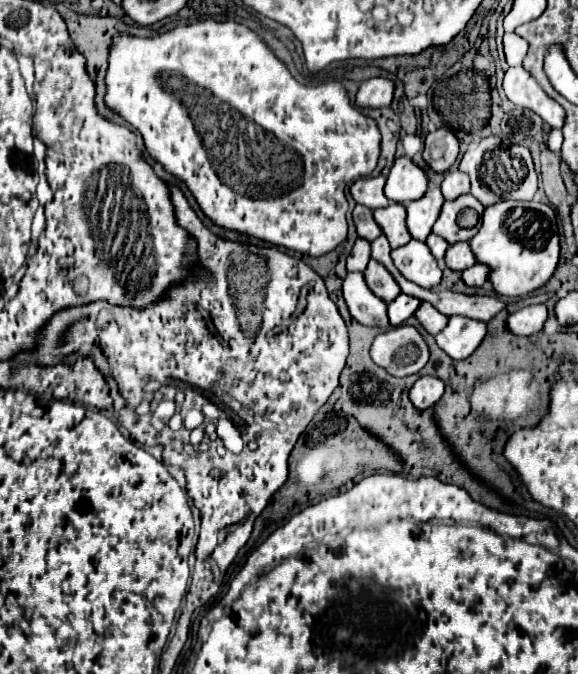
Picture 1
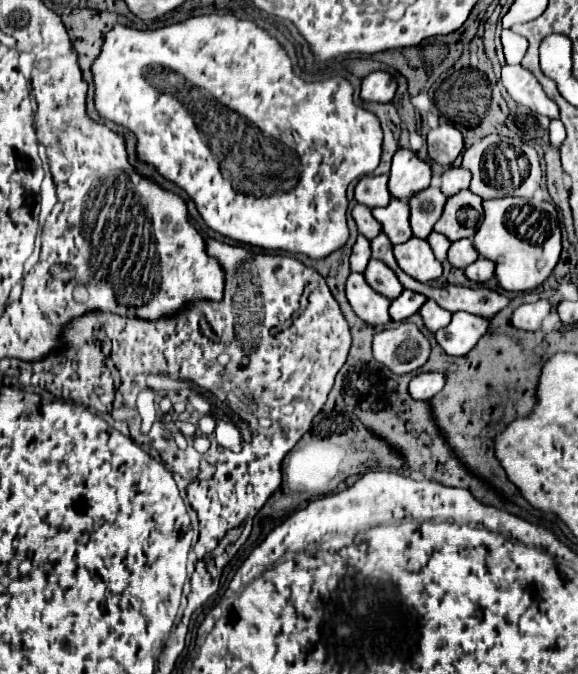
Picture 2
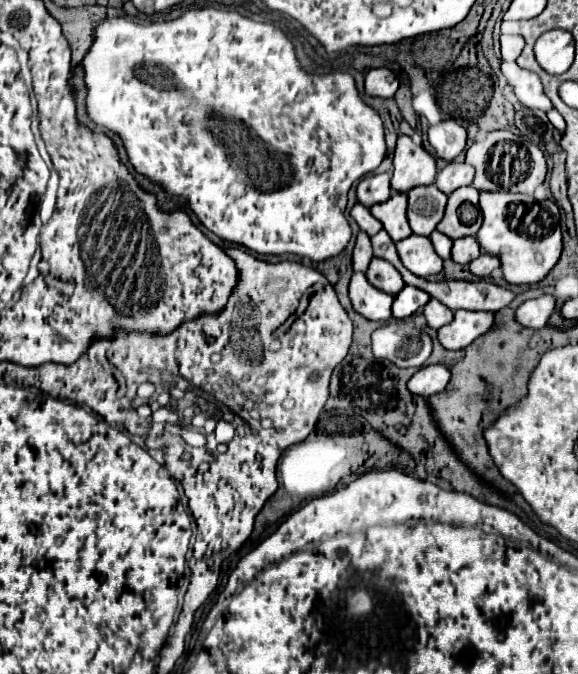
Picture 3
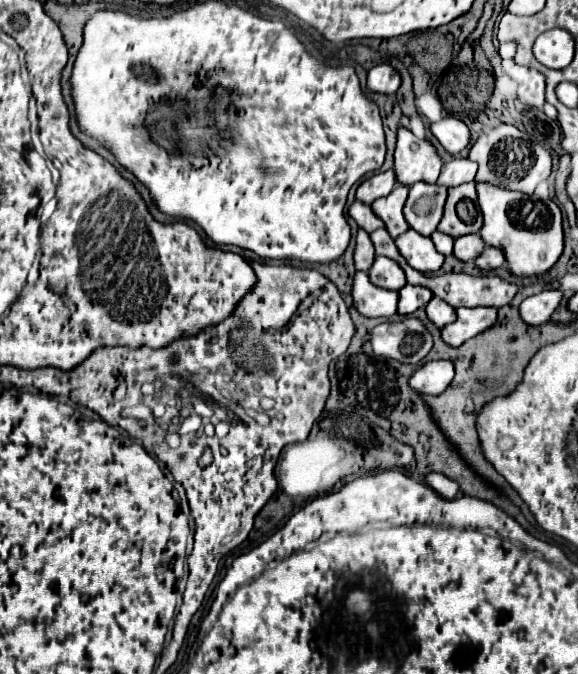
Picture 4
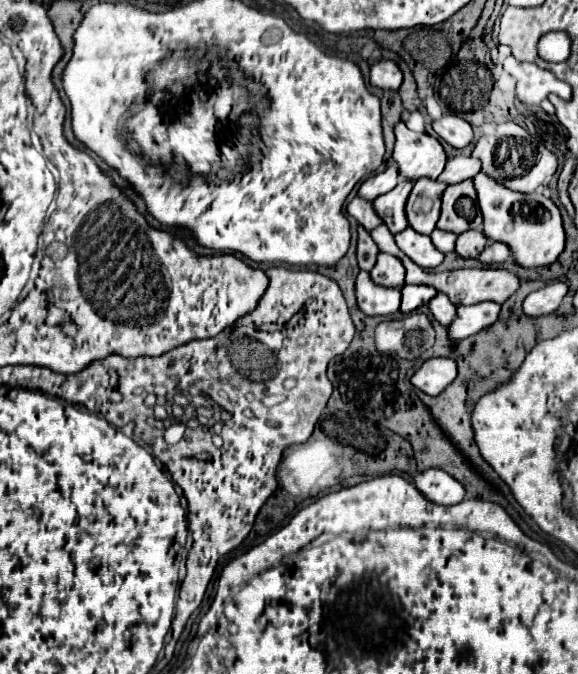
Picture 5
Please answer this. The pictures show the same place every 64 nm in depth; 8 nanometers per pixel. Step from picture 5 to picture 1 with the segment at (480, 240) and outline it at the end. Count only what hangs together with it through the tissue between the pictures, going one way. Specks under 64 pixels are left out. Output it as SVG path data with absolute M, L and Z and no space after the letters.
M468 242L452 244L446 252L446 264L448 264L448 268L458 270L458 272L462 272L462 270L470 268L472 264L476 264L476 256L474 256L470 244Z

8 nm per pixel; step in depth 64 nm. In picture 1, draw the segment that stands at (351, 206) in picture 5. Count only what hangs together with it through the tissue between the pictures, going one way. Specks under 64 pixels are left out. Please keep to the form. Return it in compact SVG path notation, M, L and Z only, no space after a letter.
M356 204L354 212L352 212L352 218L354 218L354 224L356 224L356 230L358 230L360 238L366 238L366 240L372 242L374 238L378 238L382 234L380 226L372 218L372 210L370 208Z

